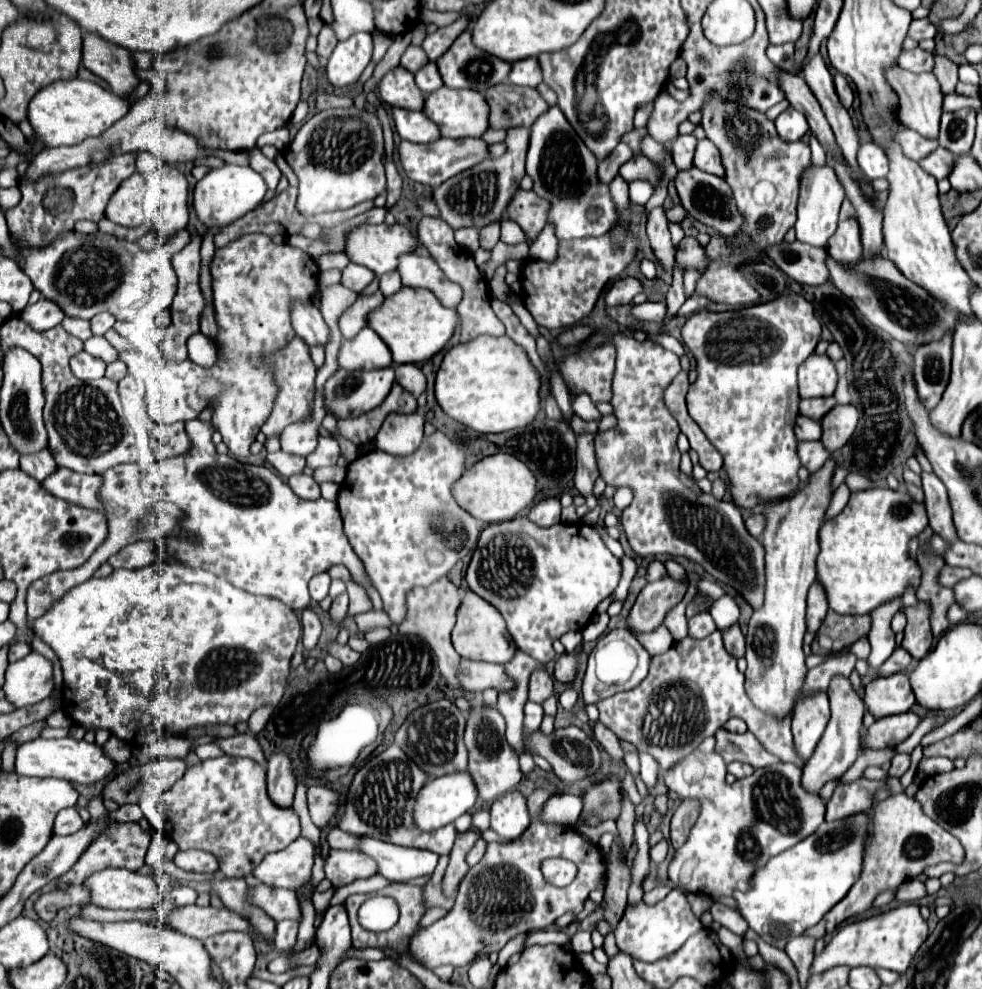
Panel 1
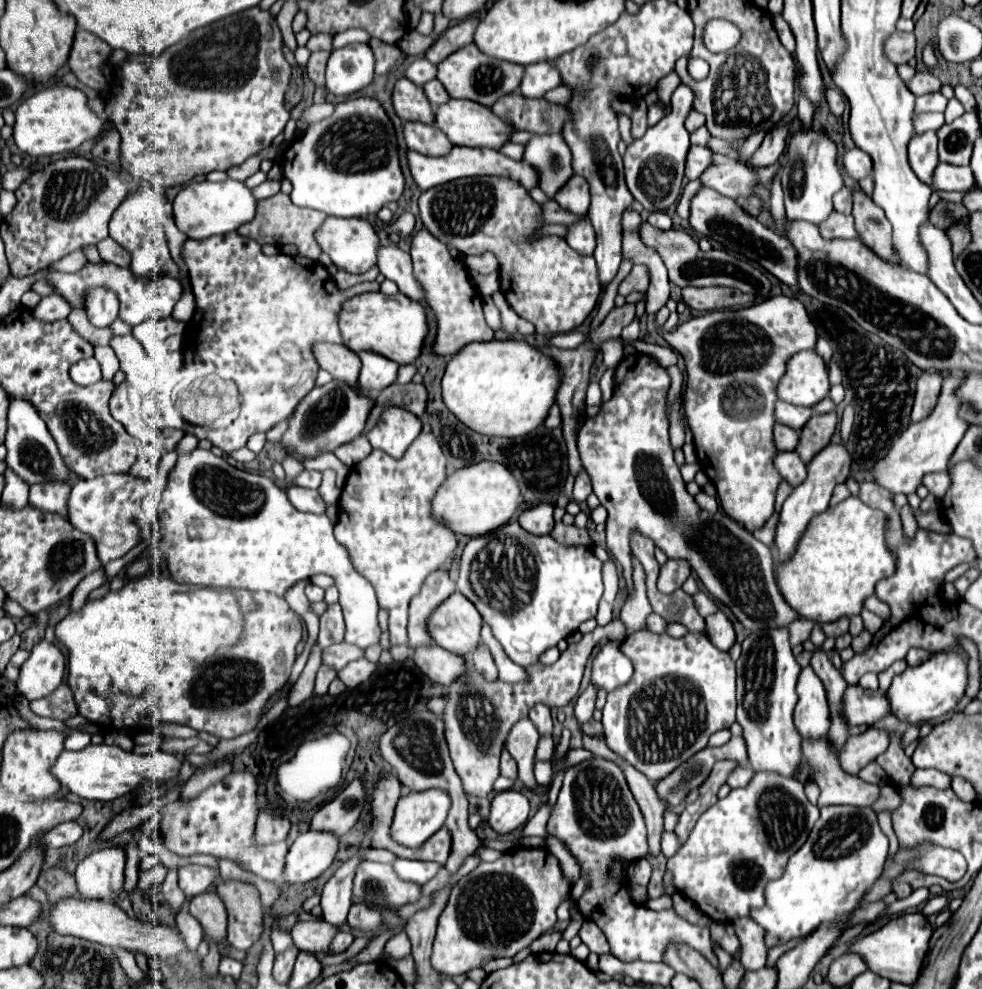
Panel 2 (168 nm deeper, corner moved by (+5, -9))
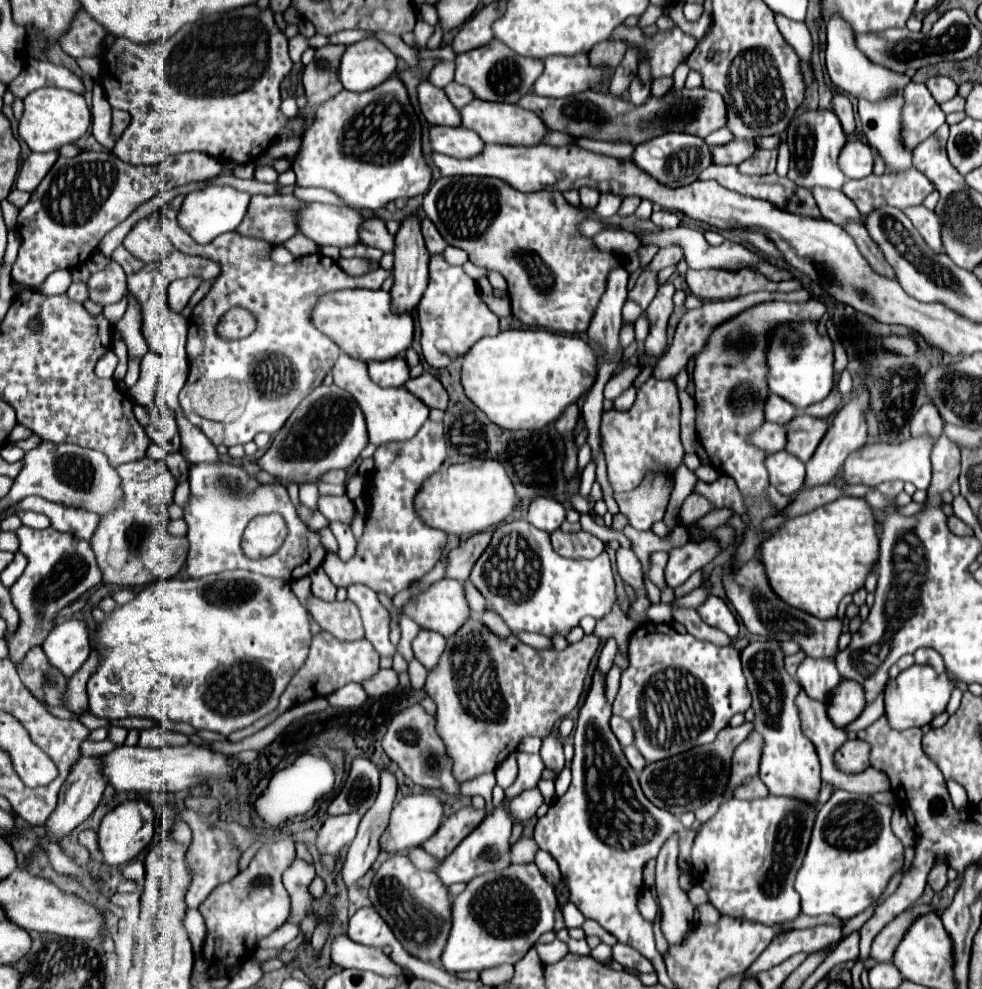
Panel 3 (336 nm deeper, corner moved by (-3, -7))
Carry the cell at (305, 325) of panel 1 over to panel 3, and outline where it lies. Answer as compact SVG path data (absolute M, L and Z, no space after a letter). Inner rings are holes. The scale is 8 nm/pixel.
M342 353L332 367L332 375L334 375L334 385L348 391L360 405L364 419L366 419L368 441L376 447L382 443L388 443L388 441L404 441L404 439L412 437L412 433L416 433L420 429L420 425L428 419L430 409L418 397L408 393L408 389L404 389L404 387L382 389L380 385L372 383L364 361L356 361L356 359L348 357L346 353Z

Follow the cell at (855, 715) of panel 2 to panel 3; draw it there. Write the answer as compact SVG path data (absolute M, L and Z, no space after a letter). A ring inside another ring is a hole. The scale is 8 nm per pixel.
M842 679L836 689L832 689L830 697L828 697L828 719L836 725L836 727L846 727L850 721L854 721L862 711L864 711L864 691L860 689L860 685L856 685L856 681L848 681Z

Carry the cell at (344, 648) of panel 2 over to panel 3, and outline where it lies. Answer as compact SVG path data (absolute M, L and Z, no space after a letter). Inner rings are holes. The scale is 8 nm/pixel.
M320 631L314 635L312 639L312 647L310 647L310 655L308 655L308 661L304 663L304 667L292 677L290 685L286 687L286 691L282 693L280 697L280 705L268 713L268 717L252 723L248 729L240 729L236 733L232 733L228 739L230 741L242 741L244 737L248 735L254 735L256 731L264 729L266 725L270 725L276 717L280 717L284 711L300 705L300 703L306 703L310 699L316 699L316 697L328 697L332 691L344 687L346 683L350 681L356 681L356 683L364 683L368 679L372 679L376 673L378 673L378 653L374 651L374 647L366 641L366 639L360 639L360 641L340 641L336 639L334 635L326 633L326 631Z

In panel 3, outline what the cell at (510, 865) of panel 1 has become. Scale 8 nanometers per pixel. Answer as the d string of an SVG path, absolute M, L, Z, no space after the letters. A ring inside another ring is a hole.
M534 863L530 865L510 865L500 873L486 873L472 879L464 893L454 897L452 901L452 933L448 937L448 945L442 953L442 965L450 973L458 971L484 971L490 967L498 967L504 963L518 963L530 947L536 945L538 937L546 931L554 929L554 911L558 907L554 887L546 883L542 873Z

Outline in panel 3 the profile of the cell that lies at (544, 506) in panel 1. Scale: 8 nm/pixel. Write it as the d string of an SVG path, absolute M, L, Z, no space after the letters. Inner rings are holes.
M538 497L530 503L528 509L528 517L526 517L534 527L552 533L556 531L562 521L566 519L566 509L562 503L558 503L556 499L548 499L548 497Z

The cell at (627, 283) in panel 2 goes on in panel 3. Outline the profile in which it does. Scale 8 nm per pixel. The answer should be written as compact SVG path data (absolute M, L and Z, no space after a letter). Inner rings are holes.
M670 245L670 247L664 247L656 253L656 257L652 259L652 263L648 265L648 269L656 269L656 271L662 271L664 267L668 265L674 265L678 263L680 259L684 257L684 251L680 245Z

